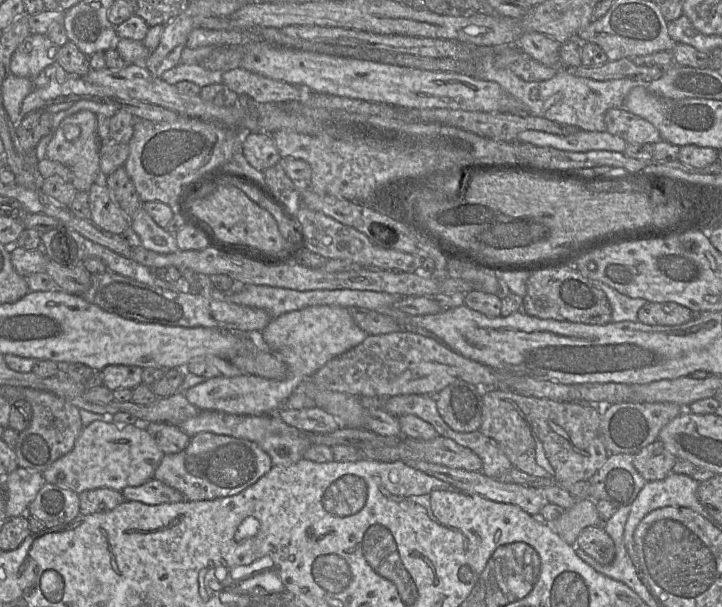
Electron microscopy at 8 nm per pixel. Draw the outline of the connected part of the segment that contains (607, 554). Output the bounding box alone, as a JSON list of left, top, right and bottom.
[576,525,616,565]

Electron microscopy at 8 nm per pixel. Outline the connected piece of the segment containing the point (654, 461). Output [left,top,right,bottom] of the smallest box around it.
[633,439,677,481]

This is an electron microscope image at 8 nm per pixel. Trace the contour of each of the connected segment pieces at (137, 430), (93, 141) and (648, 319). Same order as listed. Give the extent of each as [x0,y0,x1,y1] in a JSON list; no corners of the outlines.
[[42,420,165,494],[45,110,102,192],[637,302,691,326]]

